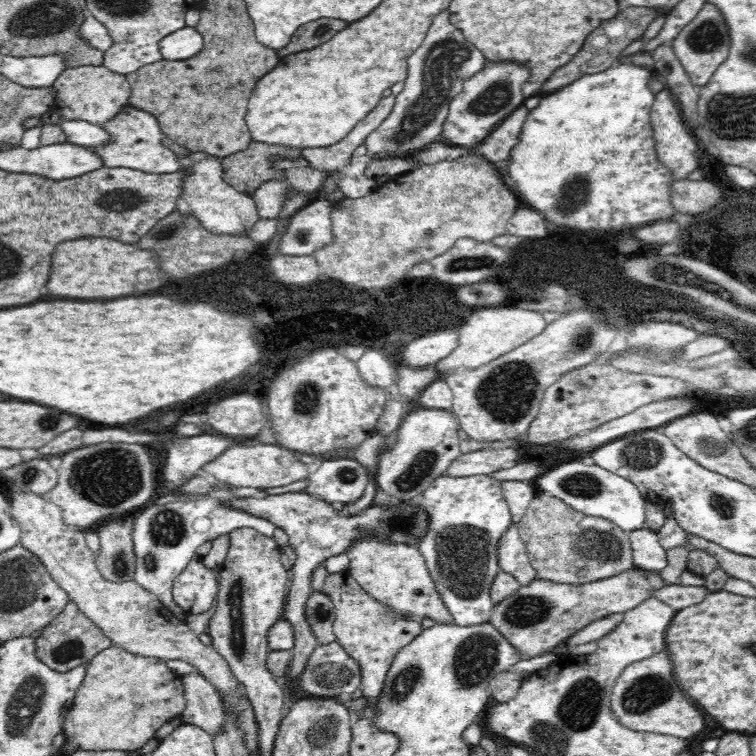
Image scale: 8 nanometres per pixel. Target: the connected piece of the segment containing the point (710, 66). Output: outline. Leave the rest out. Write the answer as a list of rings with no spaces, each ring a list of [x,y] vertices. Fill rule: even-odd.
[[[706,3],[702,11],[674,39],[673,49],[678,61],[684,65],[688,77],[695,85],[704,86],[728,58],[732,37],[730,27],[716,5]]]

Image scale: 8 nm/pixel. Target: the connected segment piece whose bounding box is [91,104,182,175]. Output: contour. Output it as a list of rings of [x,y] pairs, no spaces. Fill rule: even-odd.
[[[128,104],[123,108],[114,119],[109,120],[103,126],[108,133],[116,137],[116,141],[109,145],[91,147],[104,161],[106,167],[112,168],[131,168],[132,170],[142,171],[150,174],[167,175],[182,168],[176,154],[162,145],[165,137],[160,129],[156,117],[149,112],[138,109]]]

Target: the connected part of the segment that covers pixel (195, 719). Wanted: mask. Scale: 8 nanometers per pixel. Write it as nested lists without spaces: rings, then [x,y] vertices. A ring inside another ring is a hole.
[[[198,672],[181,679],[187,704],[180,715],[182,722],[195,724],[212,736],[223,733],[228,713],[217,690]]]

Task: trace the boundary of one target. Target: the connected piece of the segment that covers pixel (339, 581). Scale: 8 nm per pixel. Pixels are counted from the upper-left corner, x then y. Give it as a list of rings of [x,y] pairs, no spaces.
[[[349,572],[328,575],[324,582],[324,590],[334,605],[336,620],[333,629],[337,641],[352,660],[358,663],[361,674],[359,693],[363,693],[365,698],[378,698],[395,656],[421,635],[421,622],[376,601],[362,589]]]

